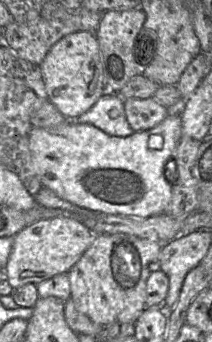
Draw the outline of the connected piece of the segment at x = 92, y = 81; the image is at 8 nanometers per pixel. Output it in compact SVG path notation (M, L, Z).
M77 31L65 35L48 51L39 65L47 100L67 119L75 120L105 92L105 75L95 33Z

